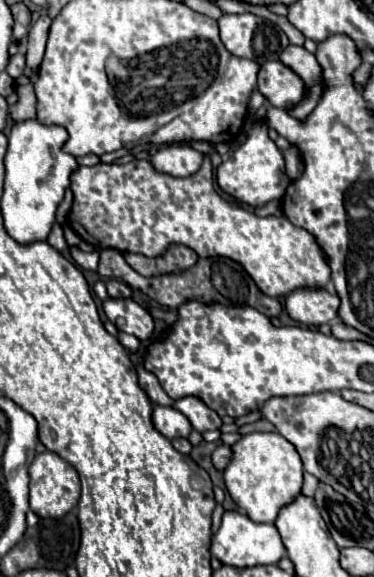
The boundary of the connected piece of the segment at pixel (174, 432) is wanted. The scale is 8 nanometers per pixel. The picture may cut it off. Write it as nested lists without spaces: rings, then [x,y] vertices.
[[[153,405],[151,421],[153,421],[155,429],[157,429],[159,433],[163,433],[167,439],[189,437],[189,433],[191,433],[191,423],[189,423],[189,419],[185,419],[185,415],[181,415],[181,411],[177,411],[177,409],[173,409],[173,407]]]

